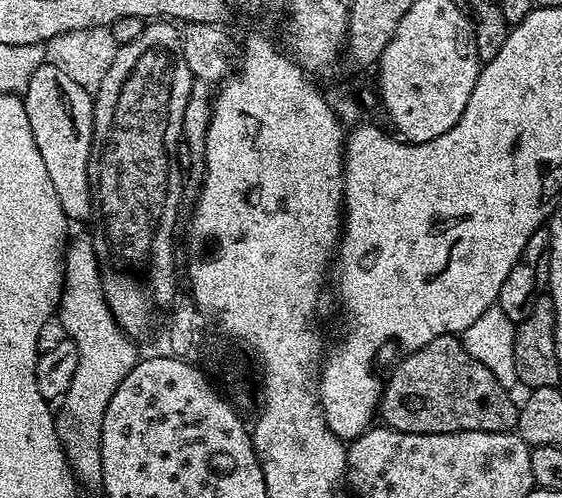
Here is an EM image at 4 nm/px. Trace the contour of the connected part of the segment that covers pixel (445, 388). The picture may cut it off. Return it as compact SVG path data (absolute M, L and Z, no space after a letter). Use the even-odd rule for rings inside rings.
M457 335L437 336L428 342L428 346L413 349L414 364L410 360L402 360L394 368L394 373L384 384L380 401L380 420L387 428L395 428L408 434L448 434L449 432L514 432L518 427L519 405L514 404L511 393L496 383L487 382L482 392L462 392L462 375L472 361L466 355L461 339Z

